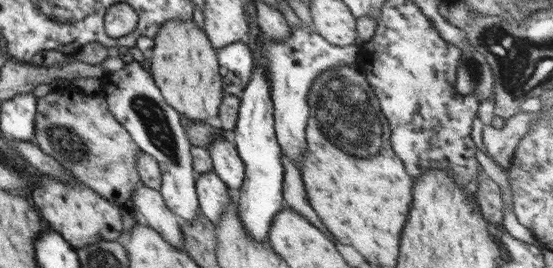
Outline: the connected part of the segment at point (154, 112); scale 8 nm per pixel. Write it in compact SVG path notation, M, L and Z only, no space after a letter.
M133 60L122 69L102 75L100 88L114 118L128 131L142 152L158 161L162 172L159 190L168 209L180 220L195 220L200 213L200 206L195 188L196 171L193 168L191 143L180 121L180 114L164 99L151 71Z

